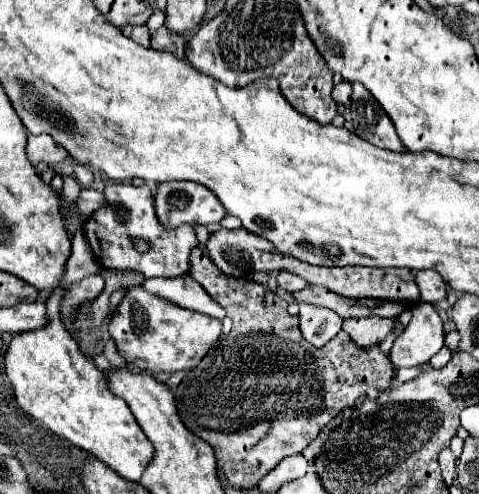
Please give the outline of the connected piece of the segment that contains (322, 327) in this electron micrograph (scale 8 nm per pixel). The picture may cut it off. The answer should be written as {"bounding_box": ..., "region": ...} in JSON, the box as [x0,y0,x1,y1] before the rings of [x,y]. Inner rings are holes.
{"bounding_box":[299,304,343,348],"region":[[[301,304],[299,306],[299,326],[303,338],[315,348],[325,346],[335,334],[341,330],[343,318],[331,310],[323,310],[321,306]]]}

